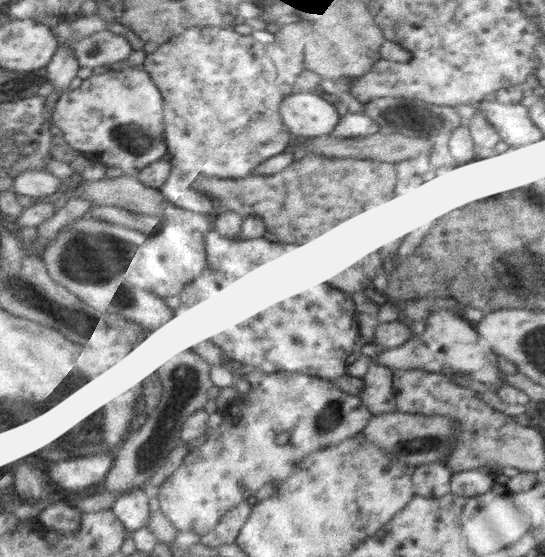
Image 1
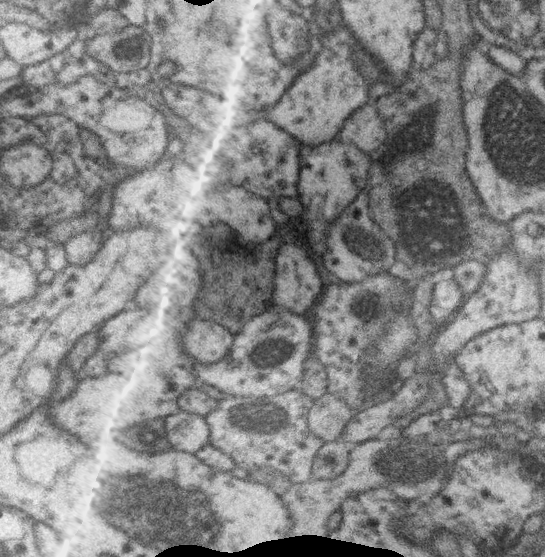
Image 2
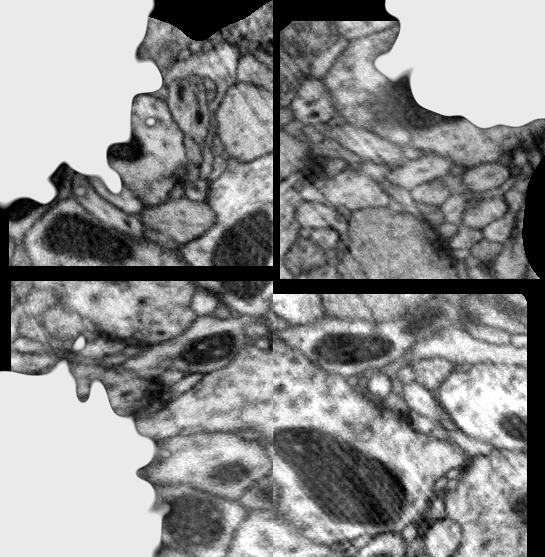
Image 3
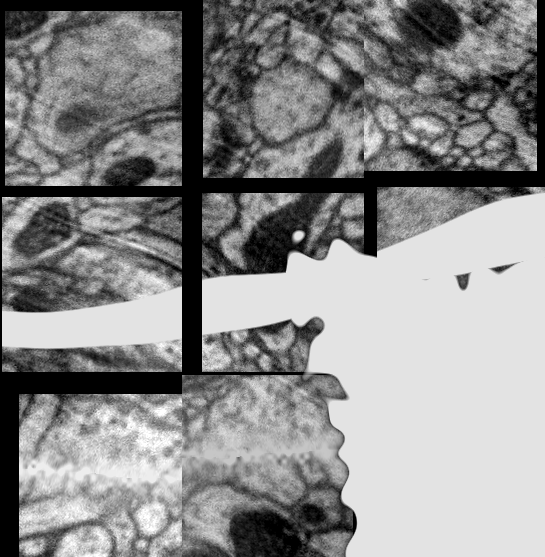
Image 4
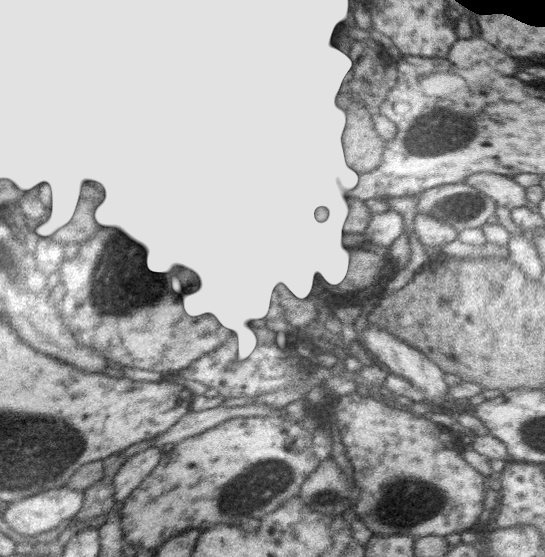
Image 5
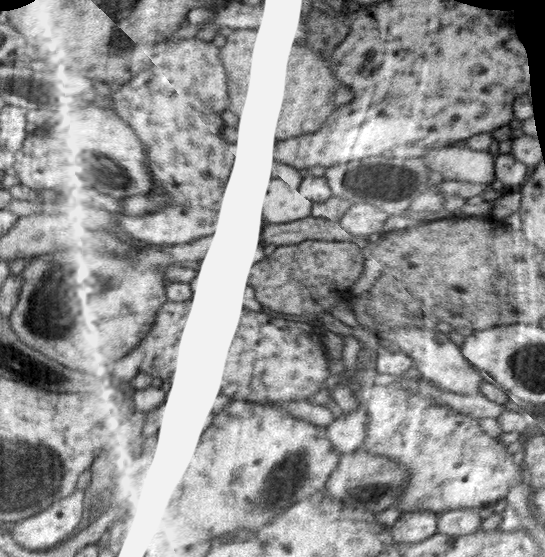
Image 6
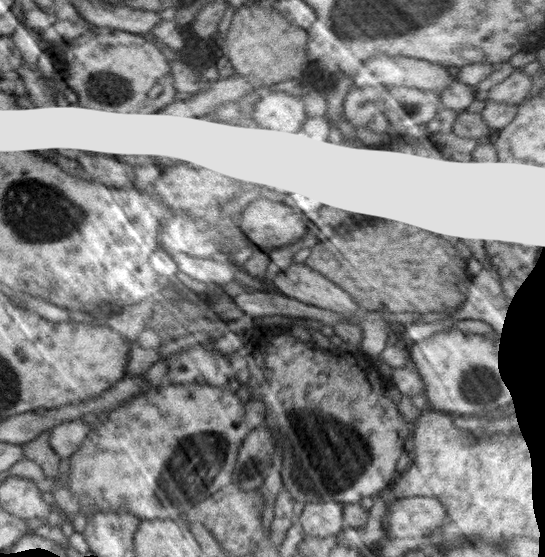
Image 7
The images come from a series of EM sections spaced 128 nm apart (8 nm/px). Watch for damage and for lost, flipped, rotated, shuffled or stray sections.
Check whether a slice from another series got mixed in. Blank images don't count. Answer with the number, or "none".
2

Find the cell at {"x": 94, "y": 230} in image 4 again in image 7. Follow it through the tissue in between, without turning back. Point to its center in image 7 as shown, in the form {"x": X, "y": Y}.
{"x": 109, "y": 173}

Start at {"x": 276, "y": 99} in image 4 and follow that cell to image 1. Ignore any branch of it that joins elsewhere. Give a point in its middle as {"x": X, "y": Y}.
{"x": 341, "y": 42}

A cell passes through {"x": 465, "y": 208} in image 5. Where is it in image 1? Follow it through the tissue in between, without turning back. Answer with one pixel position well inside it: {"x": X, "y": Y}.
{"x": 414, "y": 118}

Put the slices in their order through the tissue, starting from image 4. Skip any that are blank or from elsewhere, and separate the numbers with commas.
4, 3, 7, 5, 6, 1

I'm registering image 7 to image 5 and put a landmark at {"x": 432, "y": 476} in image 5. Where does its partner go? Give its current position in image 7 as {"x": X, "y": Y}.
{"x": 356, "y": 426}

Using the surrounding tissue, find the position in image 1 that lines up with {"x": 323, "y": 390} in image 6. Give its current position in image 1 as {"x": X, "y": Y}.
{"x": 344, "y": 360}

